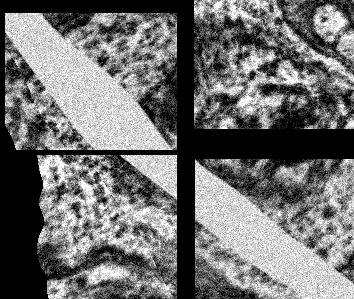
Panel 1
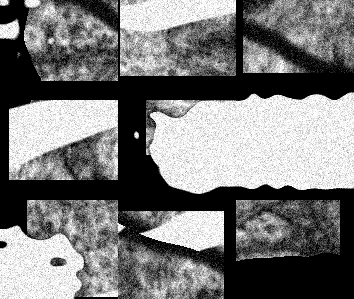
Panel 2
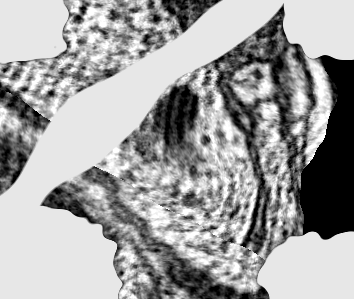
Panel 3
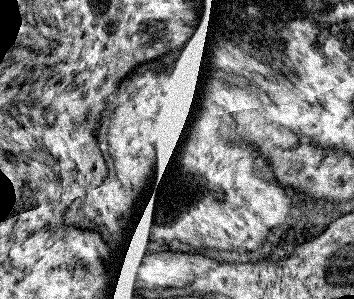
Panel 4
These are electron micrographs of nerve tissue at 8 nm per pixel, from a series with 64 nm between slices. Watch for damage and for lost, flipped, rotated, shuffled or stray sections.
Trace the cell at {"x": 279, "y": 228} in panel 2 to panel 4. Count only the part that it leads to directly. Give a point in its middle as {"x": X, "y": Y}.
{"x": 167, "y": 270}

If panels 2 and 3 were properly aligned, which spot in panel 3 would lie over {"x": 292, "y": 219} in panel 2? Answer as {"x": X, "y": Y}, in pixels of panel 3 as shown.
{"x": 247, "y": 52}

